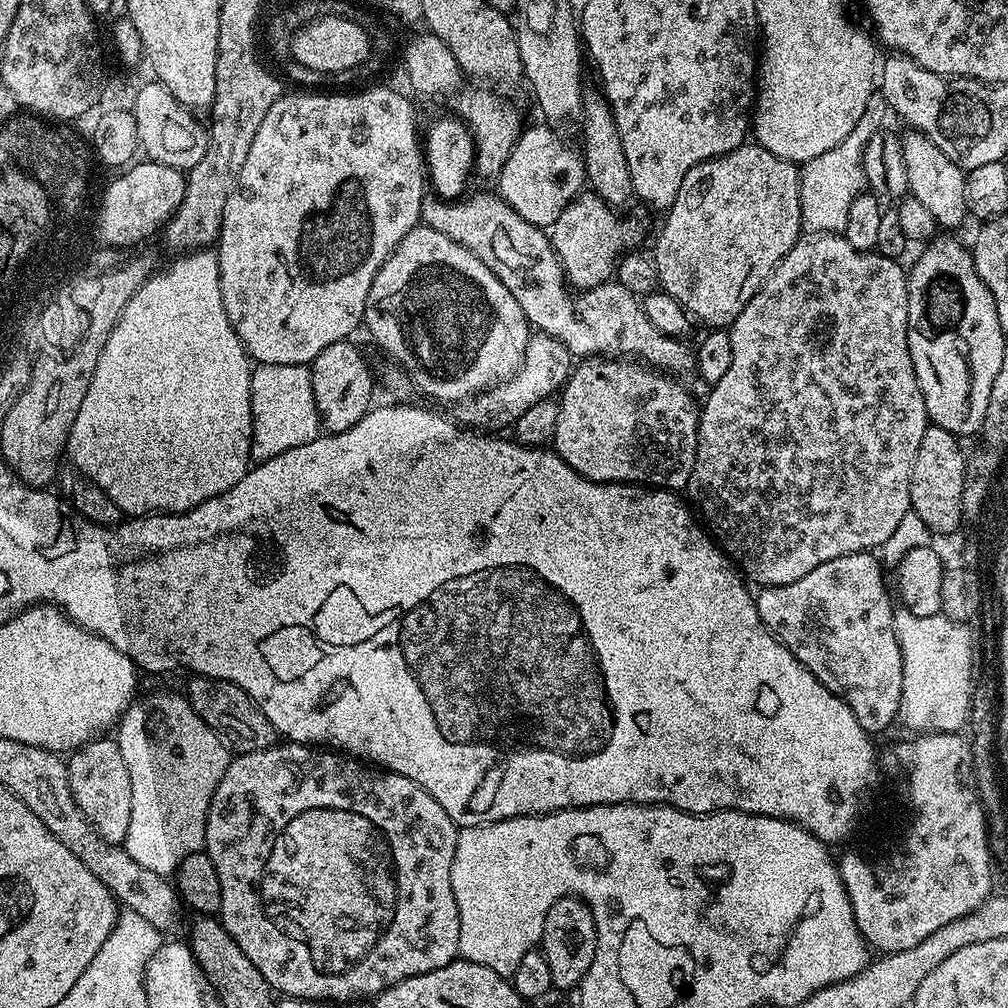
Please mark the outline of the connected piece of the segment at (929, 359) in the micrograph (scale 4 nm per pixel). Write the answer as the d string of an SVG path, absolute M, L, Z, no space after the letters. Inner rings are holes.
M937 235L907 269L908 345L929 421L965 438L984 427L990 390L1002 370L1006 329L998 322L996 303L978 274L971 251L952 236Z

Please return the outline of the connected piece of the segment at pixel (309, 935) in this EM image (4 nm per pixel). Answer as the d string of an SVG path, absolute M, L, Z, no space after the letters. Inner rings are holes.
M277 742L270 748L262 749L261 752L241 752L229 759L226 774L222 774L222 778L214 790L212 801L208 807L203 851L207 852L210 862L214 862L214 870L218 870L218 882L222 886L222 906L218 913L218 919L223 924L224 929L232 935L234 942L238 942L242 954L246 954L246 958L250 958L250 962L254 962L254 966L258 966L258 974L262 974L262 978L266 978L266 982L272 988L273 993L279 994L284 998L293 996L299 1000L330 1000L339 1002L339 1000L348 1000L351 996L374 998L382 990L386 990L406 978L414 978L418 974L426 974L430 970L438 970L442 966L449 964L451 960L457 959L460 950L458 946L460 915L458 914L458 902L454 898L454 886L450 882L450 870L454 862L457 835L458 826L452 821L450 814L446 814L446 810L442 810L442 806L438 806L438 802L434 802L434 798L430 798L430 794L426 794L426 790L422 790L422 786L418 786L418 782L414 782L397 772L369 766L359 759L347 754L341 754L336 750L325 750L320 746L309 746L306 744Z

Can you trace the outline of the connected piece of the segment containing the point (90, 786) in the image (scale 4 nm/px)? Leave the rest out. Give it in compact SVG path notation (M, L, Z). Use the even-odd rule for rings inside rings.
M95 738L73 751L67 757L68 781L74 802L80 807L80 812L100 833L107 844L123 845L126 834L130 830L130 770L126 770L124 753L115 739Z

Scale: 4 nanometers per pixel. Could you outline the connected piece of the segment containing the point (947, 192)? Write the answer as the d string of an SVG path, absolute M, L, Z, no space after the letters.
M908 130L903 133L900 145L902 146L902 158L906 162L906 176L908 178L908 191L930 214L934 214L937 225L944 230L956 230L963 222L968 211L968 181L965 169L959 168L930 138L926 138L921 132Z

